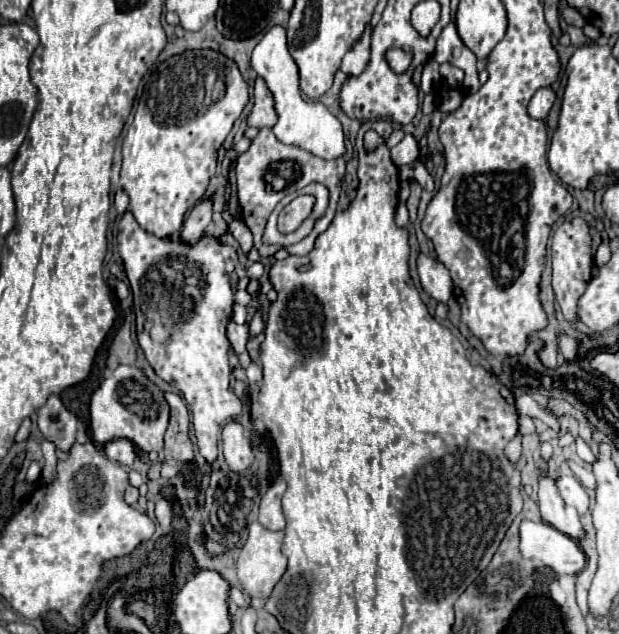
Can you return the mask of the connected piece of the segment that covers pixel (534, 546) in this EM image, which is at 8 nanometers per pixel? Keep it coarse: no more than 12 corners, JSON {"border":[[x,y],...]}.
{"border":[[522,521],[520,551],[562,575],[580,573],[578,541],[548,523]]}

